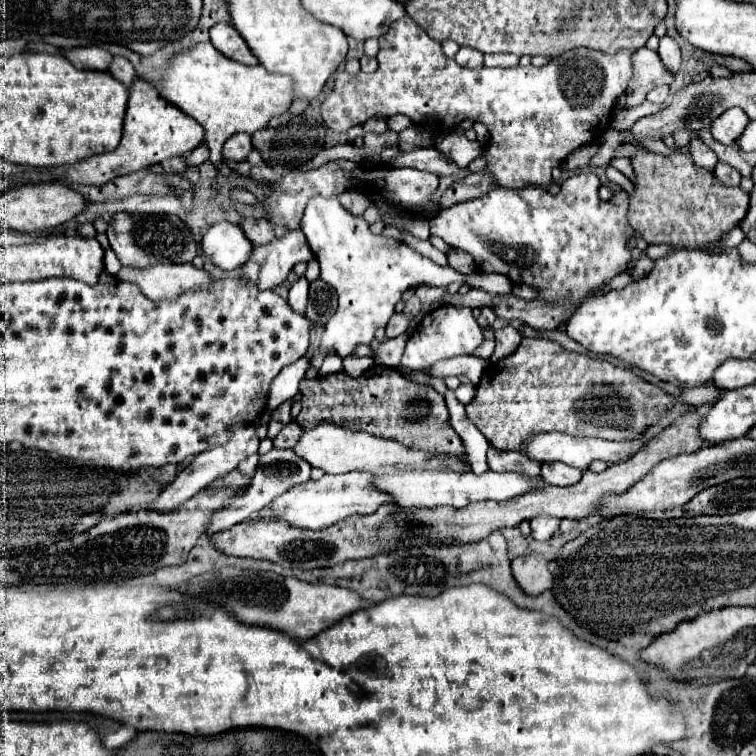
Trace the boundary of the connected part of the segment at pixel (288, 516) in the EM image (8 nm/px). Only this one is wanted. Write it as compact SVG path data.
M348 472L340 476L324 474L320 480L308 480L292 486L284 494L276 496L270 504L272 518L286 520L290 526L306 530L324 530L352 514L372 514L380 504L392 502L386 494L378 492L372 484L372 476L366 472Z

